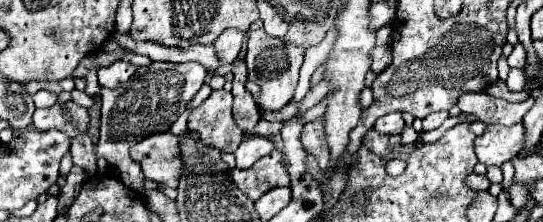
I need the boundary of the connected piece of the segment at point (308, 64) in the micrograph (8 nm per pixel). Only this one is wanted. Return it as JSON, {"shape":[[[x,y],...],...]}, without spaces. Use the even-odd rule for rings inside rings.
{"shape":[[[333,24],[331,30],[327,32],[325,40],[323,40],[319,46],[307,50],[305,62],[303,62],[303,66],[301,66],[301,78],[299,78],[299,84],[297,84],[297,90],[295,90],[293,100],[303,100],[303,96],[309,92],[309,88],[311,88],[311,86],[309,86],[309,84],[311,84],[311,74],[315,72],[317,66],[321,66],[321,64],[327,60],[331,48],[333,48],[333,44],[335,44],[337,34],[339,34],[339,30],[337,30],[337,26]]]}

